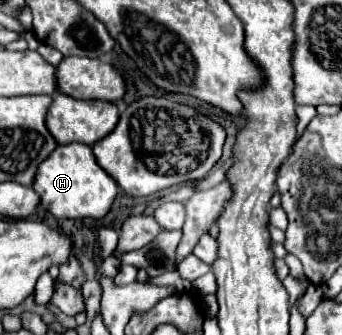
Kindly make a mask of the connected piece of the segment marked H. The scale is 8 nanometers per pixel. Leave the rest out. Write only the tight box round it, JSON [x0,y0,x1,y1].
[32,143,118,219]

